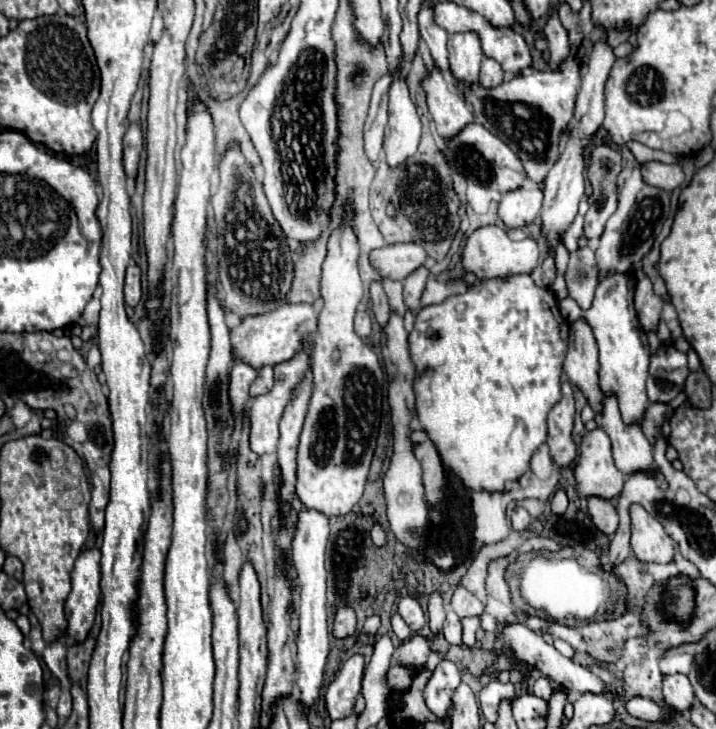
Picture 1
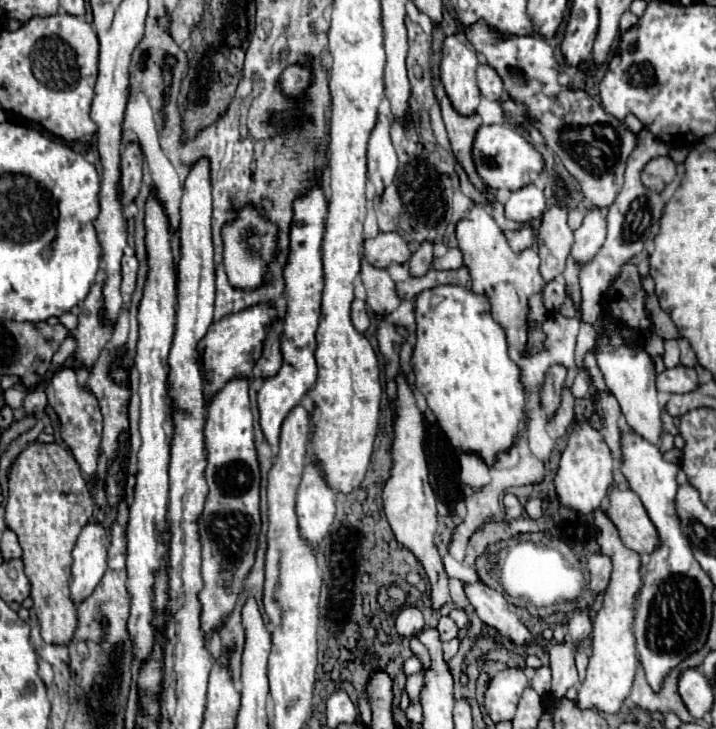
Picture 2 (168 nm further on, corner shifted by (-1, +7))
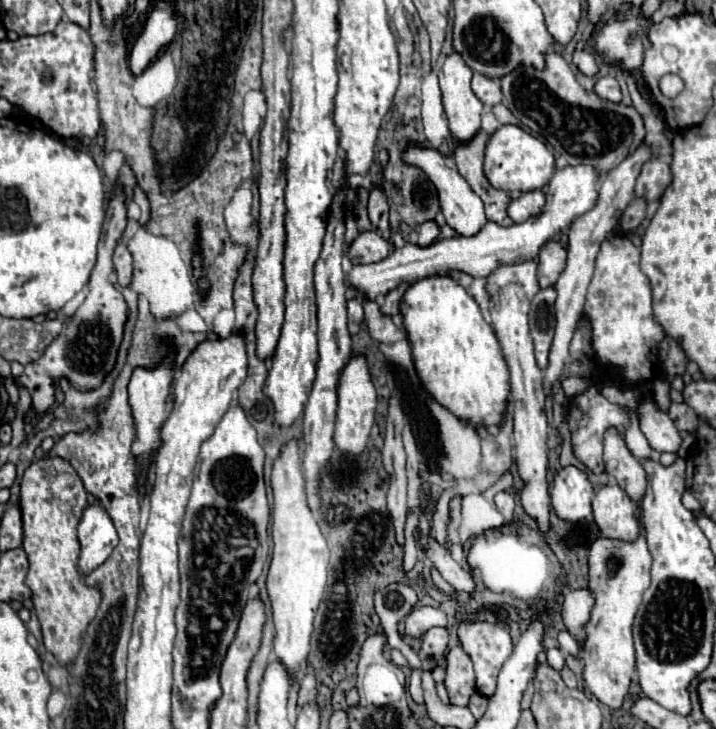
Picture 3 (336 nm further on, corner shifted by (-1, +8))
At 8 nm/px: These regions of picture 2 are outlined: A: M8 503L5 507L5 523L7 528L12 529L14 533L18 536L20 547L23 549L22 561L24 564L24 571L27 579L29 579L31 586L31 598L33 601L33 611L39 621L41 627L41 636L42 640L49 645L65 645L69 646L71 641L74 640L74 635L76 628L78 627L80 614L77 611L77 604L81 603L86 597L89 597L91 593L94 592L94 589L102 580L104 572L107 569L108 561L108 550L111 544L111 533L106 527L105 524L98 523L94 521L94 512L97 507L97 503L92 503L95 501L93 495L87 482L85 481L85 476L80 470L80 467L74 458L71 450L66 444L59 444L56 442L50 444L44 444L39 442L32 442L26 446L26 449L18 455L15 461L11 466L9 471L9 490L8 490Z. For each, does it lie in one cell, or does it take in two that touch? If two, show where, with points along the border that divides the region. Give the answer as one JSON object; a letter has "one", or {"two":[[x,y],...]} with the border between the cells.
{"A":{"two":[[93,520],[78,533],[70,553],[72,563],[68,589],[71,598],[77,603]]}}

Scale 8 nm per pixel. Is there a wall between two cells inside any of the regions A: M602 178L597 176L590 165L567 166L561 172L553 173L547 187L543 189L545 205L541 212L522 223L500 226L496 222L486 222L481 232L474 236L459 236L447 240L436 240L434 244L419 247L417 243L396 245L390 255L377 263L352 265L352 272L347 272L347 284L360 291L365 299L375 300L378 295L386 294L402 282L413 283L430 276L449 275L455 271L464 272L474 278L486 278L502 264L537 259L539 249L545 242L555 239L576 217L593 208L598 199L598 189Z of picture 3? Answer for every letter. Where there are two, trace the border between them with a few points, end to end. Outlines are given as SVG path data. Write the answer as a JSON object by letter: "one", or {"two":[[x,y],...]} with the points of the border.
{"A":"one"}

